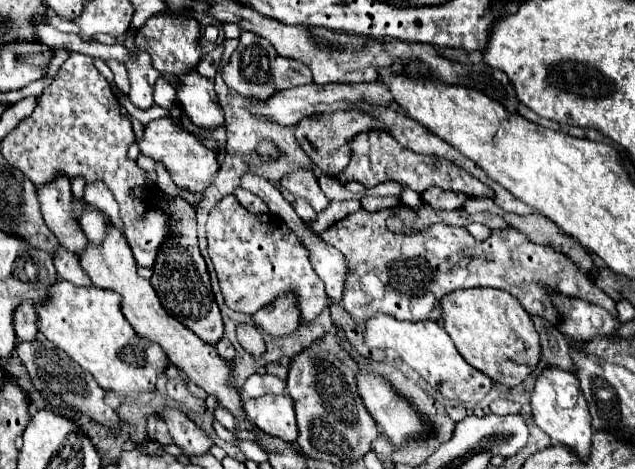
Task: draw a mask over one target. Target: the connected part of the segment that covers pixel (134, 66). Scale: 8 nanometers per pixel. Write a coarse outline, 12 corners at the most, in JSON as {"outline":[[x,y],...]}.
{"outline":[[129,25],[123,47],[129,99],[147,109],[153,105],[153,85],[159,71],[149,53],[137,49],[139,29]]}

